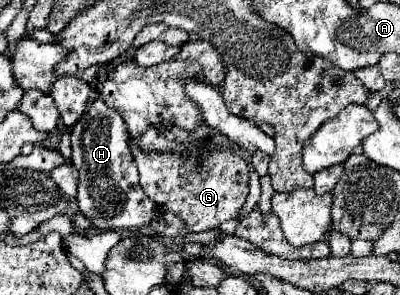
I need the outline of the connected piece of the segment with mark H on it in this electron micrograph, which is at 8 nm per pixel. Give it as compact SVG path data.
M96 99L72 129L72 163L80 171L78 207L94 231L140 229L150 225L156 217L156 205L140 187L128 137L130 135L122 117L102 99Z

